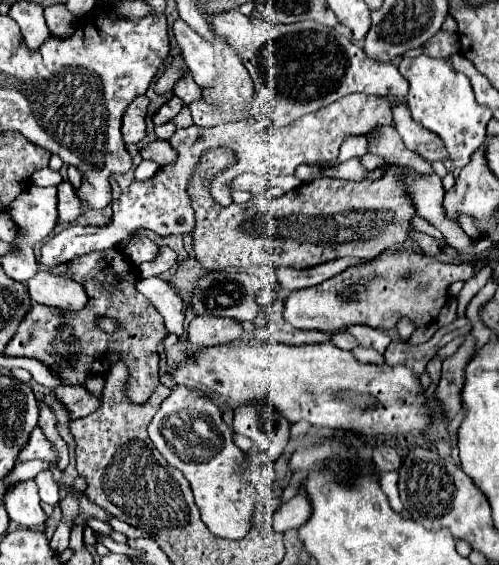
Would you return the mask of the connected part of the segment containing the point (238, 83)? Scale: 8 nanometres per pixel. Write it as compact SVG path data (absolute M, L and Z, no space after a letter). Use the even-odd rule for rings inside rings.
M213 32L213 46L221 48L221 64L219 64L217 80L213 80L213 86L203 88L201 100L195 100L193 104L189 104L193 122L201 128L211 128L211 126L243 120L251 108L251 100L253 100L253 92L255 92L253 80L247 72L245 64L241 62L241 56L237 54L237 50L233 50L229 44L225 44L225 40L221 40L221 36L217 36L215 32Z

